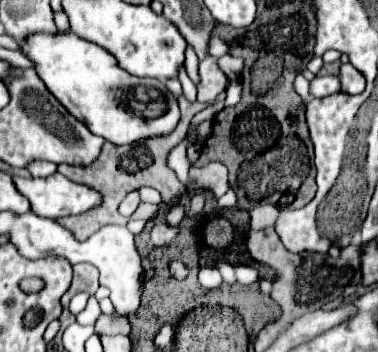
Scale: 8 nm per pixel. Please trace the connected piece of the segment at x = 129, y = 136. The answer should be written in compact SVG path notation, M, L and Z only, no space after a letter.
M71 31L33 33L21 47L45 87L69 115L87 125L93 135L99 135L113 145L129 145L145 137L171 133L177 125L179 105L165 83L127 73L117 65L117 59L111 53L75 37Z

